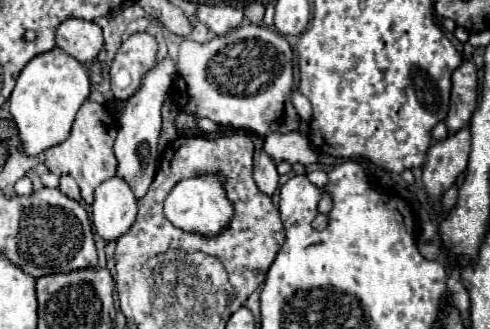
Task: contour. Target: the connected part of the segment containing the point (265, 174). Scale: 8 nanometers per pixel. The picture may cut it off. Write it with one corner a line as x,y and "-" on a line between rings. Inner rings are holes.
264,151
254,153
254,181
256,181
258,189
268,197
272,197
274,191
278,189
276,165
274,165
272,157
268,157

